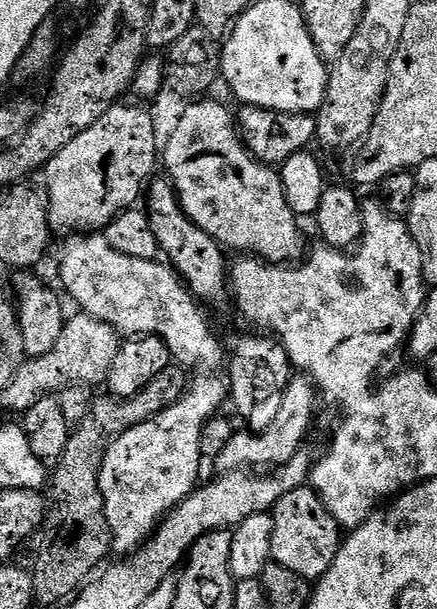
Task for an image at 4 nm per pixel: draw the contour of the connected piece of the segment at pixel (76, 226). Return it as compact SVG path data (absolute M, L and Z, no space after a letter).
M126 102L110 107L108 113L104 113L100 121L96 121L96 125L84 129L80 137L72 137L72 141L68 141L68 145L64 145L64 149L60 149L60 153L56 153L56 157L46 163L44 186L50 202L50 225L55 232L101 232L121 211L133 208L137 204L134 202L143 198L144 188L155 174L154 166L159 166L160 152L156 149L149 110L145 106L133 107Z

